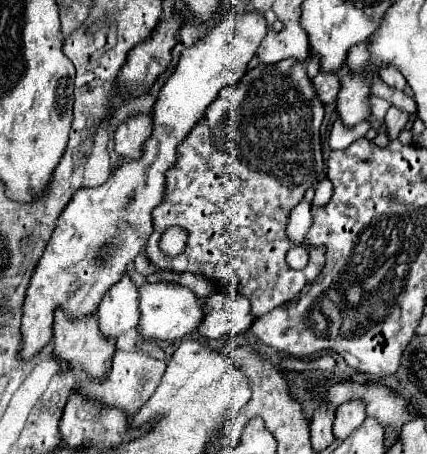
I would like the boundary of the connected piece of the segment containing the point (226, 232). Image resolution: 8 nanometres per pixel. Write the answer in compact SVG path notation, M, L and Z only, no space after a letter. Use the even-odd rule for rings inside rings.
M293 58L257 66L249 70L239 84L223 88L201 122L179 146L177 164L167 174L165 198L161 206L153 210L153 234L145 248L153 266L159 270L199 274L219 290L245 296L251 302L251 314L255 318L293 300L305 284L317 278L325 264L325 252L313 246L305 246L309 252L305 268L293 270L285 262L287 252L295 246L287 234L289 214L325 168L319 146L323 116L323 104L313 92L311 80L305 74L305 64ZM169 226L181 226L189 232L187 248L177 258L163 258L163 252L159 250L159 238Z

